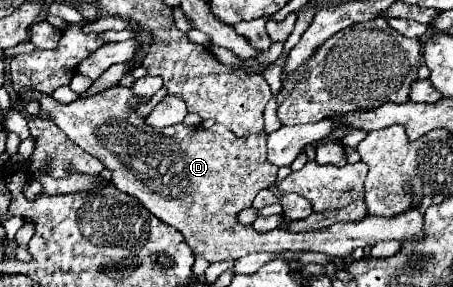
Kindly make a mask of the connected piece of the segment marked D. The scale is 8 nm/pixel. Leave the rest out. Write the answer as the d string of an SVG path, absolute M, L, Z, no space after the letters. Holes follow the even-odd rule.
M121 85L103 91L95 97L77 99L69 105L61 105L51 95L25 95L21 99L21 105L37 99L41 103L41 109L51 115L51 119L67 133L69 139L73 139L79 147L83 147L87 153L95 155L105 168L113 173L113 185L119 191L125 191L141 201L143 207L147 207L157 219L163 223L175 227L189 247L193 249L195 257L203 257L209 263L217 261L237 261L247 253L285 253L285 251L321 251L331 257L349 257L357 247L373 247L379 241L411 241L423 237L423 213L417 209L405 211L397 217L373 217L367 215L361 219L361 223L335 223L329 229L319 231L307 231L307 233L291 233L291 231L271 231L271 233L257 233L251 225L241 225L237 215L241 210L252 206L253 199L261 189L267 189L277 181L277 167L267 161L267 133L257 133L249 137L237 137L233 135L225 125L213 125L211 129L203 127L185 127L183 123L169 127L169 129L153 129L145 123L141 115L137 115L137 107L145 103L145 99L137 97L131 89L125 89ZM127 153L133 153L133 161L121 161Z

